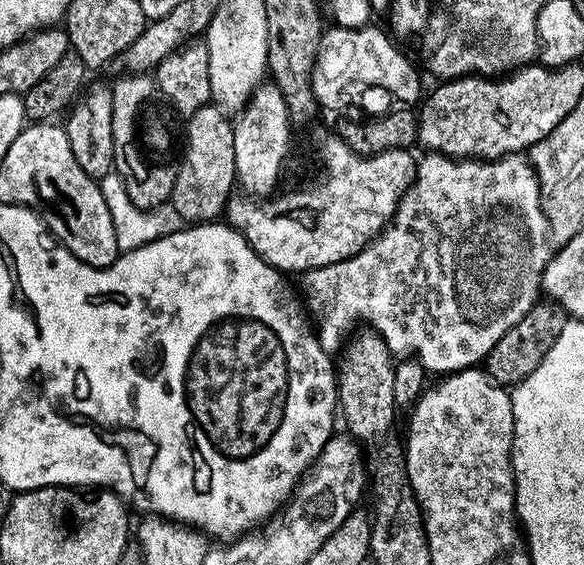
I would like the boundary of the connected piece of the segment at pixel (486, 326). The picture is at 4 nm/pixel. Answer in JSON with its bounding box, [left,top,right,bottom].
[301,152,553,376]

